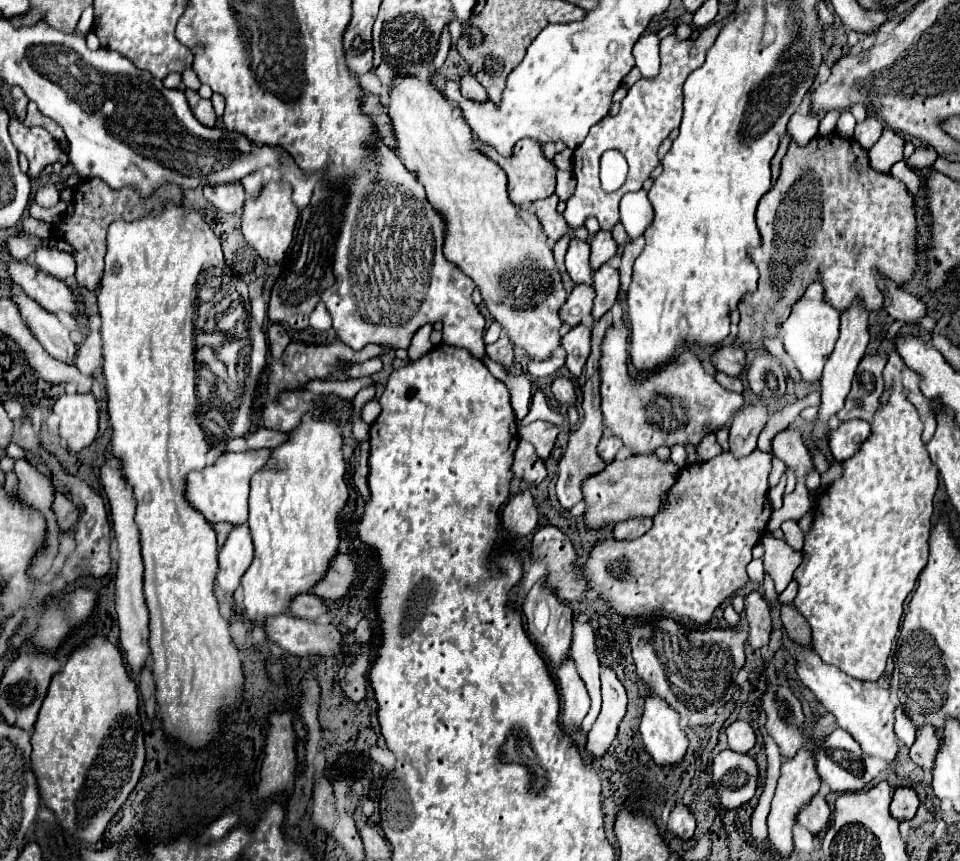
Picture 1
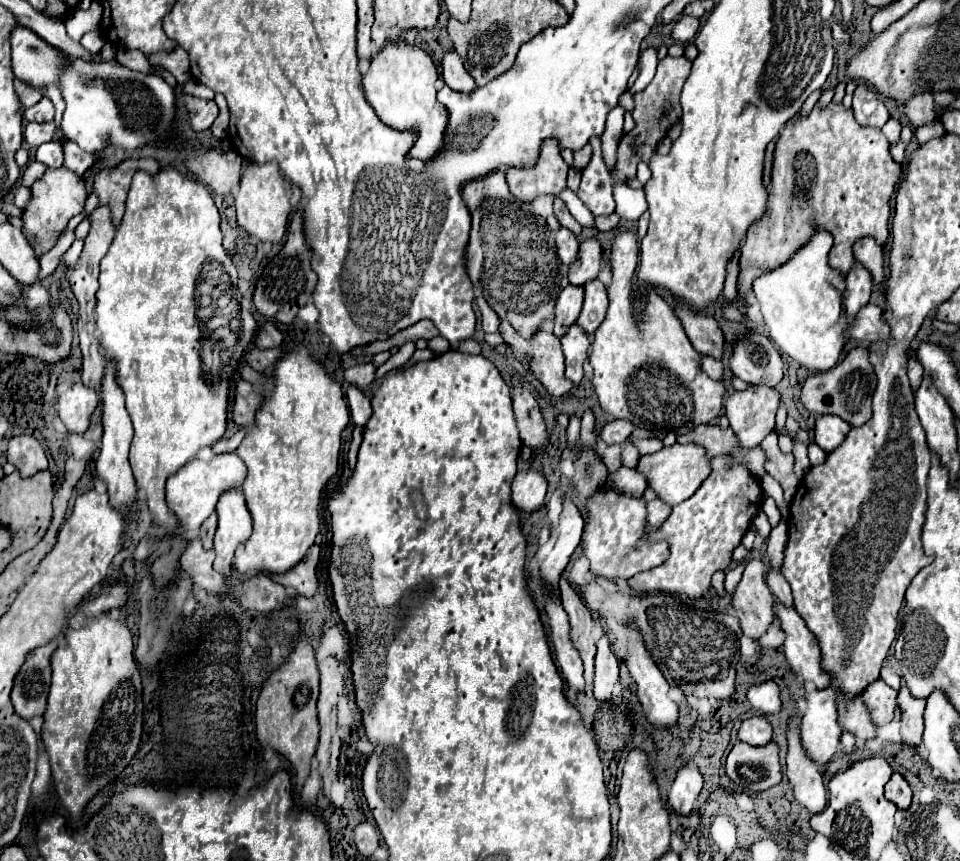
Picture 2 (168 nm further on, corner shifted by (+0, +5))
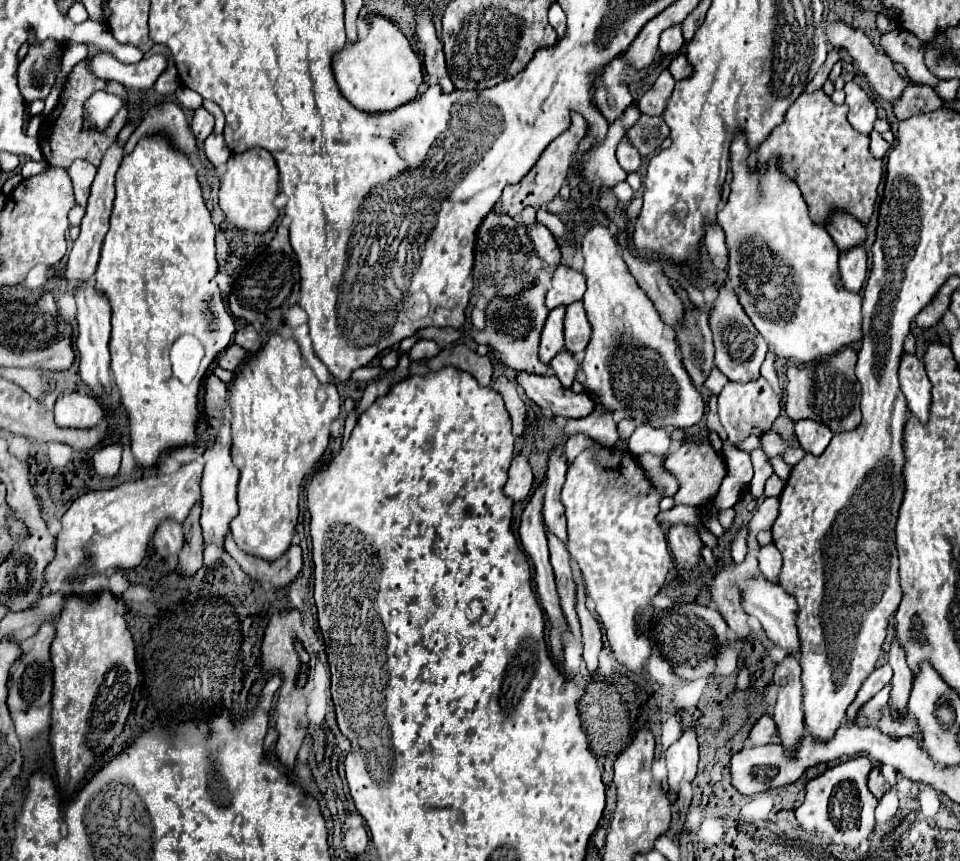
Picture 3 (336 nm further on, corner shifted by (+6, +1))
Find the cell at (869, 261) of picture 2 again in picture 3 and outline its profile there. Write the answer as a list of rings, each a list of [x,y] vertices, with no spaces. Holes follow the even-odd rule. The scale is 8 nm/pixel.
[[[838,214],[838,218],[834,218],[826,230],[842,252],[866,244],[866,228],[856,218],[850,218],[846,214]]]

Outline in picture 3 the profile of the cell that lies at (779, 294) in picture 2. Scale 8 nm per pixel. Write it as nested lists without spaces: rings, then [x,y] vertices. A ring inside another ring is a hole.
[[[736,136],[736,140],[732,142],[730,154],[732,154],[732,172],[734,172],[734,180],[730,184],[732,186],[732,192],[730,192],[730,198],[728,198],[726,206],[718,212],[718,224],[724,228],[724,232],[726,232],[726,244],[730,248],[730,270],[728,270],[728,278],[736,286],[740,304],[744,306],[744,310],[750,316],[750,320],[756,326],[756,330],[764,336],[764,340],[768,342],[768,346],[772,348],[772,352],[778,358],[786,358],[786,360],[792,360],[796,364],[808,364],[808,362],[816,362],[816,360],[826,358],[826,356],[834,356],[844,346],[850,346],[850,344],[858,342],[862,338],[862,296],[844,290],[844,286],[842,286],[840,280],[840,274],[838,274],[838,256],[840,256],[840,250],[834,246],[834,240],[824,230],[824,226],[818,226],[818,224],[814,224],[810,220],[810,216],[808,216],[808,204],[806,204],[800,188],[796,186],[796,182],[792,182],[790,178],[786,178],[784,174],[780,174],[774,162],[770,162],[768,172],[764,176],[760,176],[758,172],[750,174],[748,172],[748,162],[746,162],[750,150],[748,150],[746,140],[742,136]]]

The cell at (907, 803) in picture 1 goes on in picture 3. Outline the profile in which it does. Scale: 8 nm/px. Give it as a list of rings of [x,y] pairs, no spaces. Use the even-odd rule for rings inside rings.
[[[874,768],[872,774],[870,774],[870,790],[872,790],[872,792],[876,794],[876,798],[880,800],[888,788],[890,788],[890,786],[888,786],[888,782],[884,780],[884,776],[880,774],[880,770]]]

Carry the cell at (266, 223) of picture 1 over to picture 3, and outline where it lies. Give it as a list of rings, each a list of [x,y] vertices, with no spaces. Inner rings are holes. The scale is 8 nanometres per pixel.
[[[254,148],[244,154],[232,154],[228,160],[228,170],[220,182],[218,198],[226,218],[240,230],[266,234],[278,218],[278,210],[274,206],[274,198],[278,194],[278,166],[272,154],[262,148]]]

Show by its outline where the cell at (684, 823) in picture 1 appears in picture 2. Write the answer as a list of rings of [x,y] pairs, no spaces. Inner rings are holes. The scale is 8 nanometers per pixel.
[[[692,762],[684,764],[674,778],[672,790],[668,794],[668,806],[678,814],[690,814],[700,790],[702,790],[702,774],[698,766]]]

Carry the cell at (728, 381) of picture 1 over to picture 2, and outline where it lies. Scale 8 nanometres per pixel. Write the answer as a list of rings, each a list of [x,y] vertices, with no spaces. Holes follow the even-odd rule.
[[[702,356],[702,370],[714,380],[722,380],[722,362],[720,360],[712,356]]]

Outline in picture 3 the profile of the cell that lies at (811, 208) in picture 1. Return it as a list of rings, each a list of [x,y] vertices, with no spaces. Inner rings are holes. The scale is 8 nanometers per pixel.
[[[822,90],[804,92],[790,106],[784,122],[758,148],[758,170],[768,170],[766,164],[776,160],[778,170],[804,186],[804,196],[810,216],[820,226],[826,226],[834,212],[844,212],[860,222],[868,222],[878,200],[884,162],[876,160],[868,150],[870,138],[854,130],[848,122],[848,106],[834,104]]]

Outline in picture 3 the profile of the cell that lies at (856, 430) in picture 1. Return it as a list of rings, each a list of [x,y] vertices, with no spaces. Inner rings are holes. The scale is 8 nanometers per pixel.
[[[798,420],[796,436],[800,440],[800,446],[814,456],[820,456],[832,440],[832,432],[828,430],[828,426],[816,420]]]

